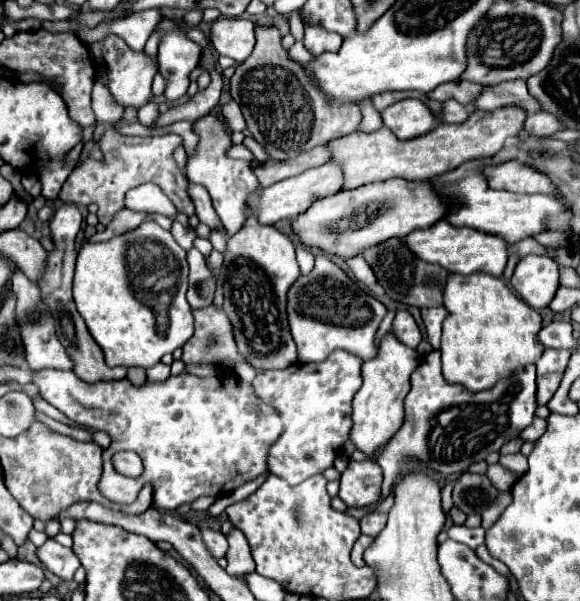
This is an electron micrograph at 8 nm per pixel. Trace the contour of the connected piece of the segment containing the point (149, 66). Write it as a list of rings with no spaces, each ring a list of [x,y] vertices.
[[[105,35],[97,43],[101,45],[101,53],[103,53],[103,59],[107,65],[107,89],[111,93],[111,97],[115,99],[115,103],[121,105],[123,109],[127,109],[127,107],[141,109],[143,105],[147,105],[153,97],[151,81],[153,81],[153,75],[157,73],[157,61],[147,57],[143,51],[133,53],[131,49],[127,49],[125,41],[117,35]]]

